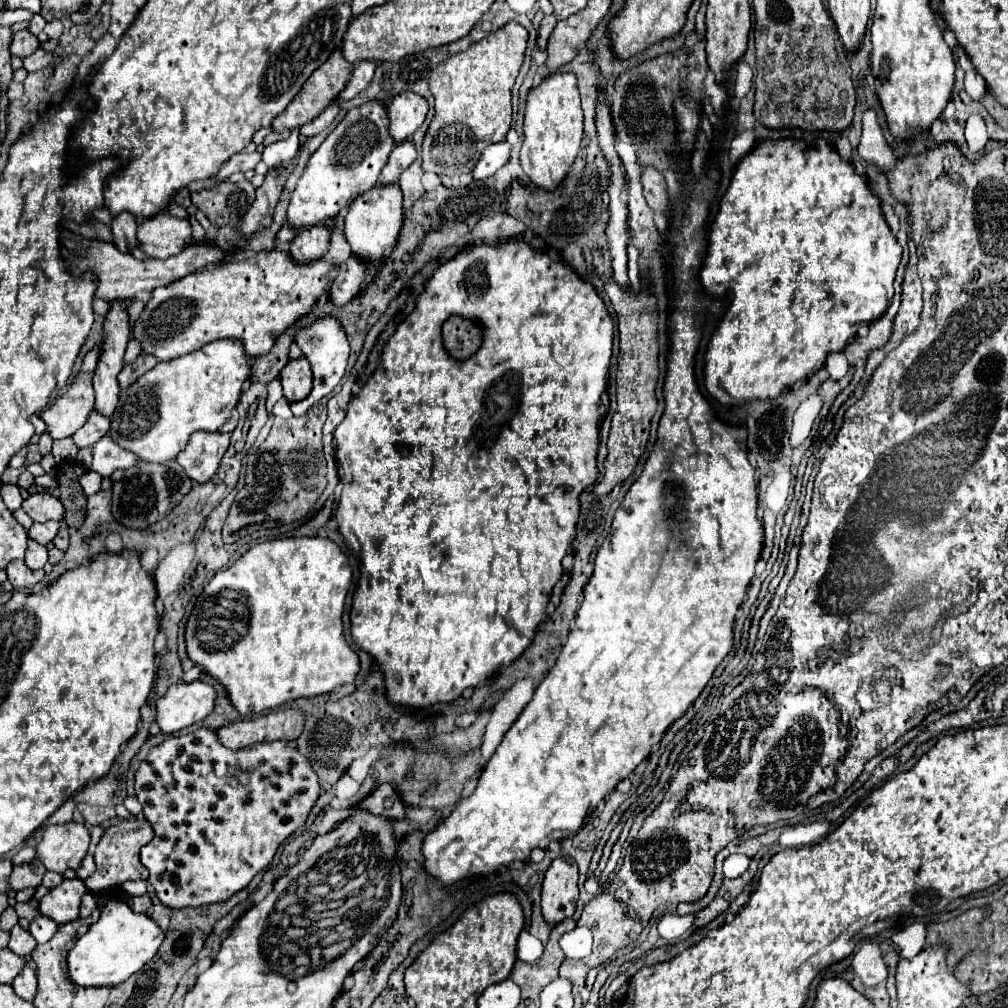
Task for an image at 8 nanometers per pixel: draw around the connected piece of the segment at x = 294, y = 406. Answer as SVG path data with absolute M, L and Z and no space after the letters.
M324 317L322 321L318 323L312 323L310 327L298 331L296 339L298 347L302 349L304 357L310 361L312 365L312 371L314 371L314 387L310 391L308 397L304 397L302 401L296 401L296 403L290 403L290 409L292 413L298 417L298 415L304 415L316 401L320 401L324 395L328 395L330 391L334 391L334 387L342 381L344 373L346 373L346 361L348 361L348 355L350 355L350 345L348 345L348 339L346 339L346 333L342 331L342 325L338 321L334 321L332 317Z

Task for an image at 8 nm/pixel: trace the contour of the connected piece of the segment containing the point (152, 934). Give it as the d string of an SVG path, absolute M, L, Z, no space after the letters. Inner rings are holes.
M110 899L100 911L100 919L66 955L68 977L80 987L114 987L126 981L156 955L164 941L164 931L148 915L134 913L122 899Z

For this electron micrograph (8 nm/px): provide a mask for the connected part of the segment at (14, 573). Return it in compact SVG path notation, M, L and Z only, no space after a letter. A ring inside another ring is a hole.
M12 561L8 567L6 567L6 573L8 573L8 581L12 583L14 589L22 589L22 587L32 587L36 583L40 583L44 579L44 571L32 571L24 565L24 561Z

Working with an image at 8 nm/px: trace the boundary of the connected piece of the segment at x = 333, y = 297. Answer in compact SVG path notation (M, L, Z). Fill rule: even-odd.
M350 257L346 263L342 263L338 267L338 275L332 281L330 291L328 291L330 301L338 307L350 303L358 295L360 285L364 283L366 275L368 275L366 265L362 261L358 261L356 257Z

